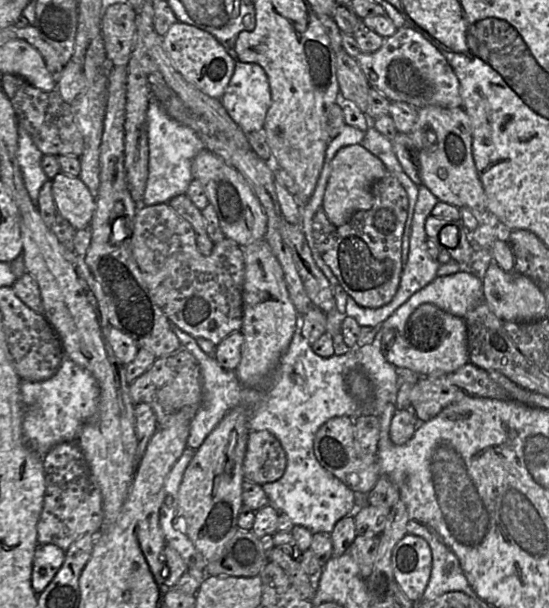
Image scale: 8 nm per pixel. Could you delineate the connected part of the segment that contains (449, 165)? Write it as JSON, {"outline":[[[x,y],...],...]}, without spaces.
{"outline":[[[435,105],[418,110],[417,120],[409,133],[414,146],[416,159],[419,162],[421,182],[439,201],[451,204],[457,208],[469,208],[473,213],[483,216],[487,214],[487,198],[483,185],[477,174],[472,154],[472,132],[470,119],[462,107],[442,108]]]}

